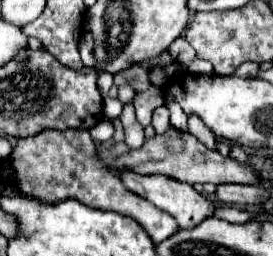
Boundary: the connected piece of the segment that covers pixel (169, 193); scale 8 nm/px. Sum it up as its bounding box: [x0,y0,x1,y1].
[119,171,215,229]

